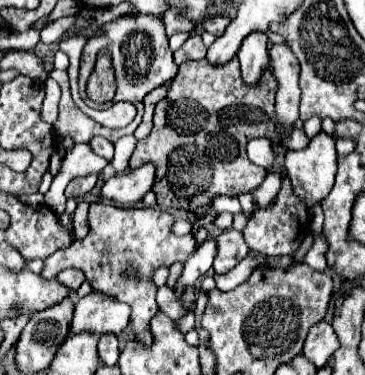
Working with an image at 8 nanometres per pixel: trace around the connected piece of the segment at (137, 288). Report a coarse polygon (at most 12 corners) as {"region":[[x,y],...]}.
{"region":[[91,203],[89,235],[45,259],[41,277],[81,269],[131,305],[151,345],[157,267],[187,261],[167,211]]}

